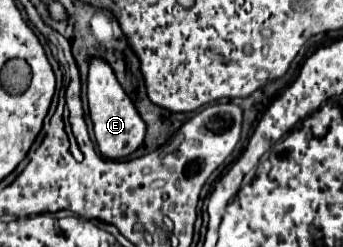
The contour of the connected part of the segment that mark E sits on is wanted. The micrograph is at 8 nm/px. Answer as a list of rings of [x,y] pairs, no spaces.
[[[89,57],[87,65],[89,65],[87,99],[89,99],[89,115],[91,115],[91,121],[93,121],[93,127],[95,127],[97,147],[109,159],[127,157],[143,143],[147,125],[139,117],[133,101],[127,97],[127,93],[119,85],[111,65],[107,65],[105,59],[101,59],[101,57]]]

